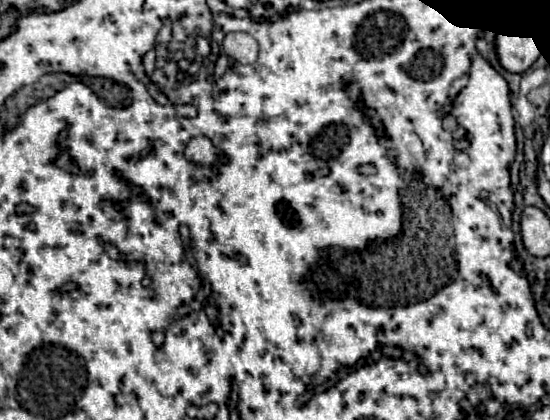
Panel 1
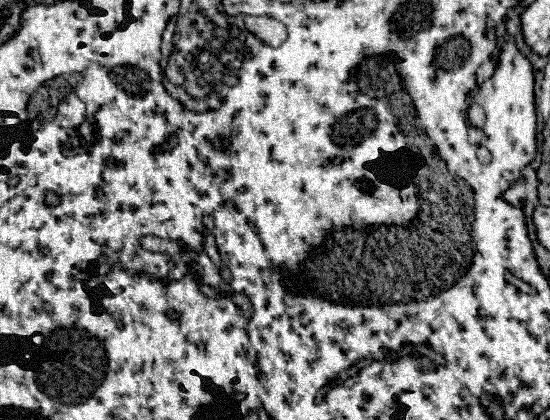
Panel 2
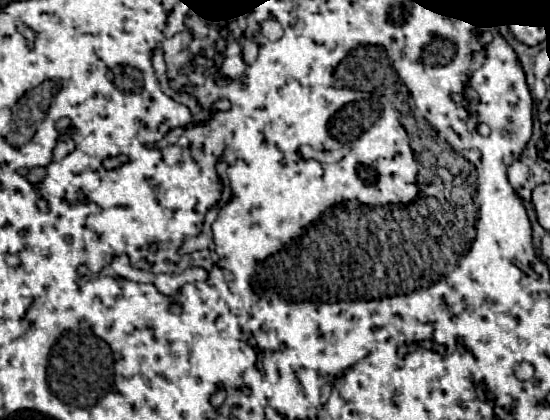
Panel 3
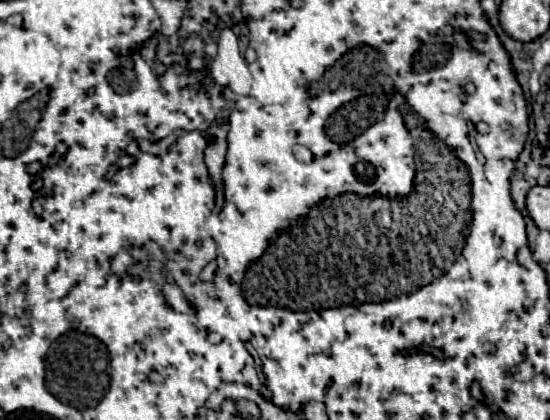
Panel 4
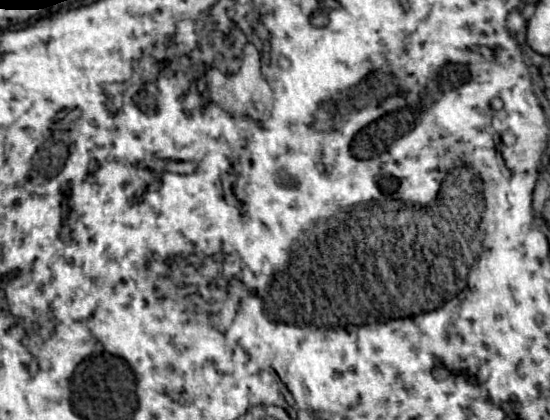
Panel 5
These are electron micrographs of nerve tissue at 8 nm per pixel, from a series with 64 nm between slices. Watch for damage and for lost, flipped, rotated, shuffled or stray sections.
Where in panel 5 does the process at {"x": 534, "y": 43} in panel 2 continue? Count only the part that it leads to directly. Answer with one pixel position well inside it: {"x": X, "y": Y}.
{"x": 549, "y": 31}

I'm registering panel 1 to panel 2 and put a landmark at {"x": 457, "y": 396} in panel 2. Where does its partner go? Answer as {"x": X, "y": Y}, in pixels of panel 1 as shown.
{"x": 428, "y": 405}

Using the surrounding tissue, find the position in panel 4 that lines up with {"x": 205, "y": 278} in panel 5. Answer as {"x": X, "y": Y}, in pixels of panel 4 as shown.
{"x": 180, "y": 264}

